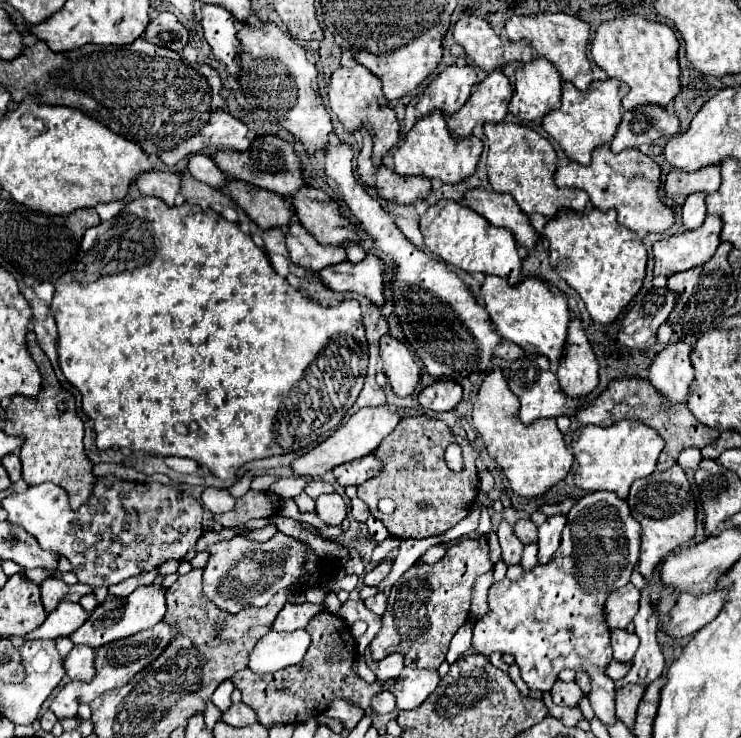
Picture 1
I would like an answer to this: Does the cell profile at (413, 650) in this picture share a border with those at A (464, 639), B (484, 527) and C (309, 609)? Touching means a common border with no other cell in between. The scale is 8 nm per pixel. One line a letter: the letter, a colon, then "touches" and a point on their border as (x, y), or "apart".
A: touches (452, 637)
B: touches (481, 536)
C: apart

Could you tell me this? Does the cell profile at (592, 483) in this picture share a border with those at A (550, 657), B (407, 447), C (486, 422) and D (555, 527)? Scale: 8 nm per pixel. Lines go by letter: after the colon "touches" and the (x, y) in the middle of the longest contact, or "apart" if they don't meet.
A: touches (609, 490)
B: apart
C: touches (573, 457)
D: apart

